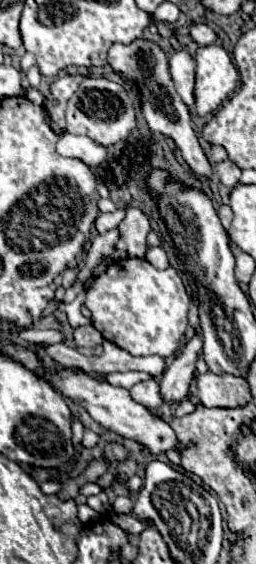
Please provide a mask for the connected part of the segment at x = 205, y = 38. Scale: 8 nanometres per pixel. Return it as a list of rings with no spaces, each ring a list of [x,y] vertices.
[[[200,22],[200,24],[192,24],[190,26],[190,36],[194,38],[194,42],[198,42],[200,46],[210,46],[210,44],[214,44],[216,42],[216,32],[214,32],[214,28],[210,28],[208,24],[204,24],[204,22]]]

